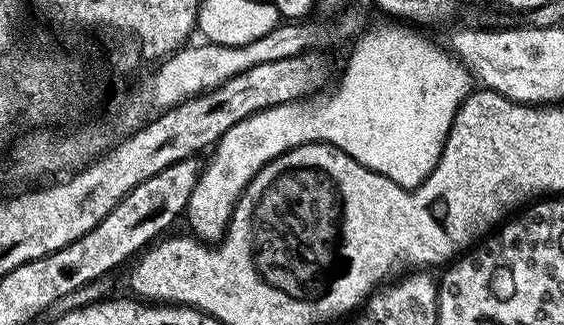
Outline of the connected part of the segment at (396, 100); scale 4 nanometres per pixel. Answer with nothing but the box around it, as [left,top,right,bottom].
[185,24,473,243]

